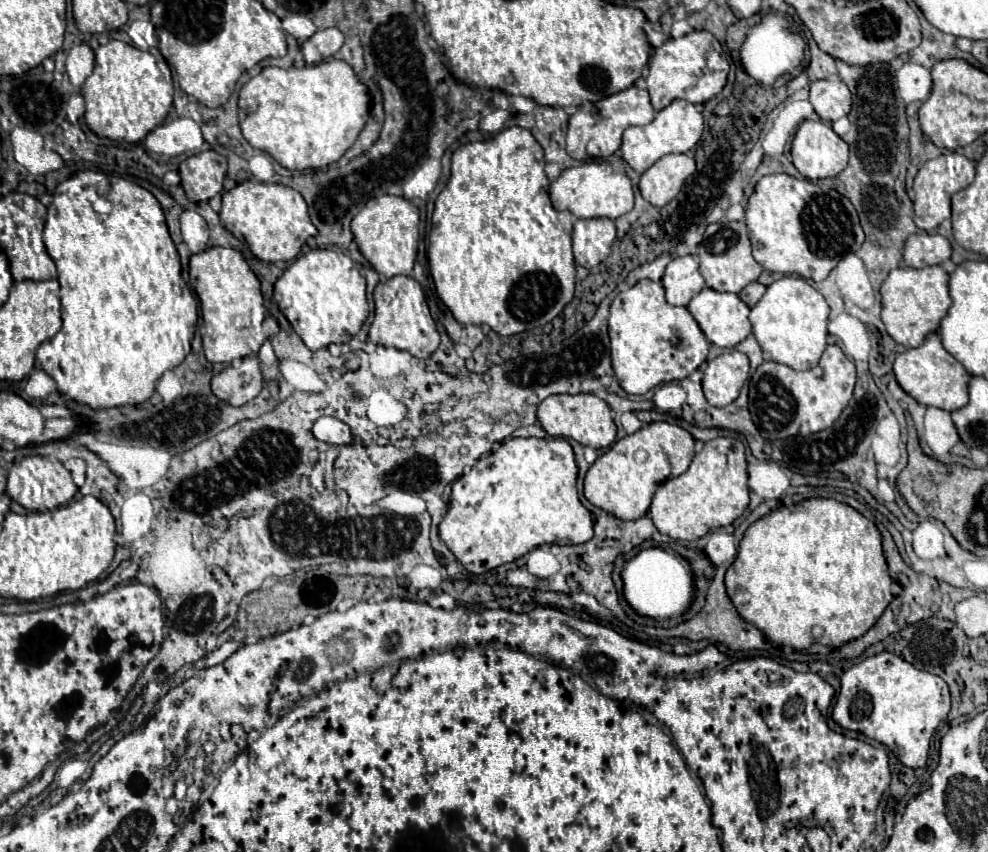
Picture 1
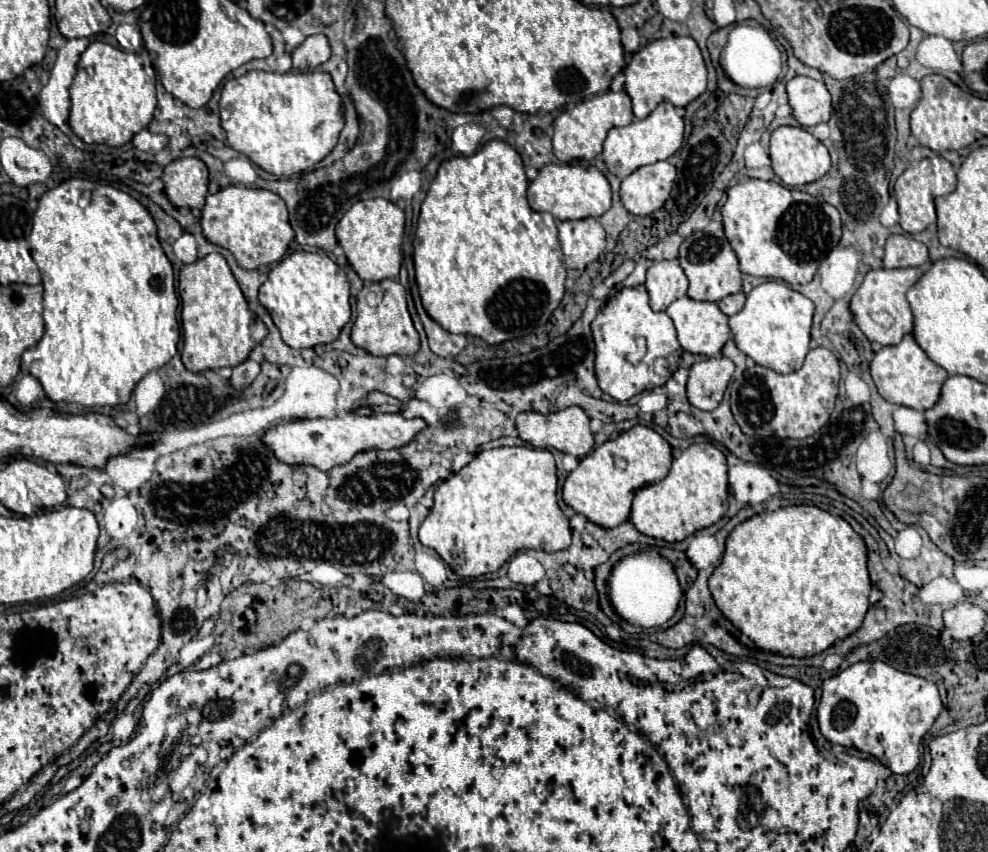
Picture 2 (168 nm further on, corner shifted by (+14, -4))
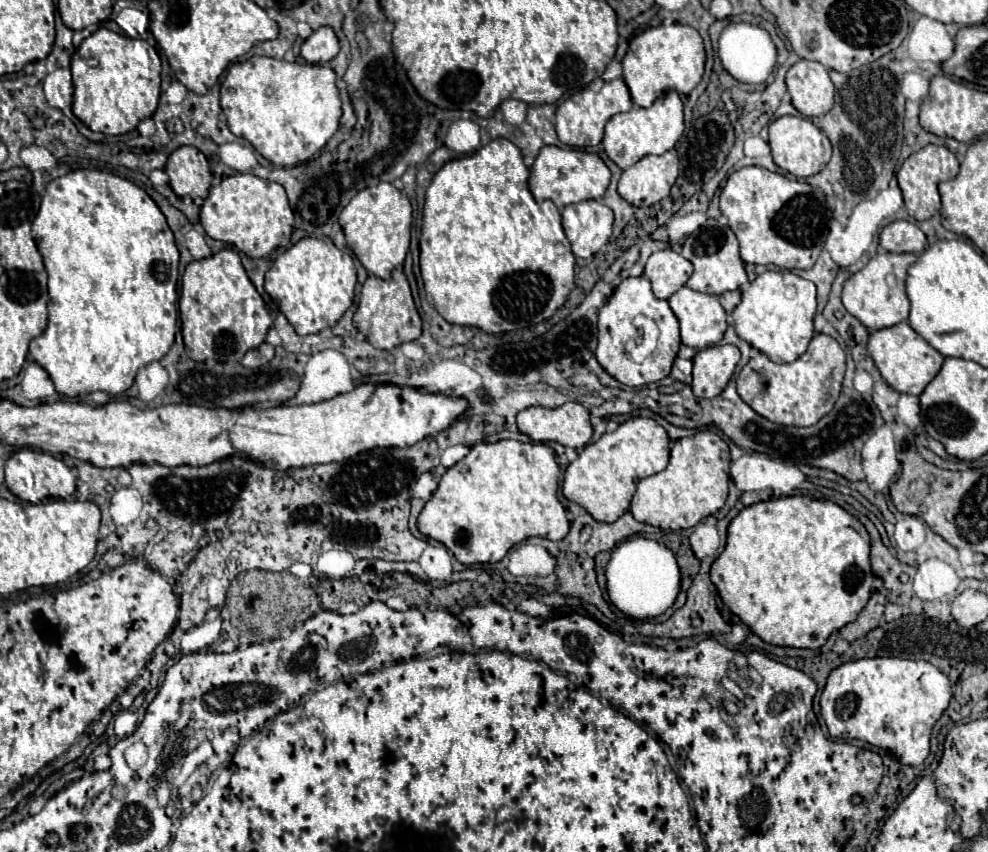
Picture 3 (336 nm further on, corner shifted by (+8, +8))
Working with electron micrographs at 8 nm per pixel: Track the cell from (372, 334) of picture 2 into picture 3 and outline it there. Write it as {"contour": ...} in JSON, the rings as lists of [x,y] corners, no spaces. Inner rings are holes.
{"contour":[[[394,270],[390,280],[382,280],[376,276],[368,276],[362,292],[360,292],[360,302],[354,314],[354,326],[366,336],[366,340],[380,350],[392,350],[396,346],[400,346],[402,342],[414,340],[420,334],[420,318],[410,294],[410,286],[408,280],[404,276],[404,272]]]}

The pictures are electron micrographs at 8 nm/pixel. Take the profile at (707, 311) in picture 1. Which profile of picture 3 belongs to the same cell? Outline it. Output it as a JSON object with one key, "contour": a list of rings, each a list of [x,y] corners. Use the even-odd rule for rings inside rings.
{"contour":[[[682,286],[668,302],[680,322],[680,338],[684,346],[702,350],[722,340],[728,324],[726,312],[716,296]]]}

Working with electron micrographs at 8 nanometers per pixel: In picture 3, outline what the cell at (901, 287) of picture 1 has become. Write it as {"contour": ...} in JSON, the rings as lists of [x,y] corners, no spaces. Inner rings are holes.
{"contour":[[[880,252],[870,258],[870,262],[852,274],[844,286],[842,286],[842,304],[844,308],[858,318],[870,332],[882,330],[888,326],[894,326],[896,322],[902,322],[908,318],[910,302],[906,298],[904,282],[906,282],[906,270],[908,266],[916,262],[914,254],[892,254],[892,252]]]}

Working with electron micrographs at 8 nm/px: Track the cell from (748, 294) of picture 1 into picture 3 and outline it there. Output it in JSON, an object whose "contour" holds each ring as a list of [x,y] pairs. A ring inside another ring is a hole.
{"contour":[[[724,292],[724,294],[718,296],[718,300],[720,300],[722,308],[724,308],[724,310],[728,312],[728,316],[730,316],[730,312],[740,304],[740,292]]]}

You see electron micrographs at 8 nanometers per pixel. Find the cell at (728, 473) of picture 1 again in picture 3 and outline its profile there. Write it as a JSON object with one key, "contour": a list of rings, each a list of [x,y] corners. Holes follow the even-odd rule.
{"contour":[[[700,430],[694,436],[680,438],[672,444],[668,466],[638,482],[630,514],[644,524],[662,528],[664,532],[678,532],[696,526],[702,518],[720,510],[728,498],[728,444],[712,430]]]}

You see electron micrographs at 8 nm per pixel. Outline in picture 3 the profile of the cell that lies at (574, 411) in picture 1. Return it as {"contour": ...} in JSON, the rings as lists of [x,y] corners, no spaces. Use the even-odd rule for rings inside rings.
{"contour":[[[568,402],[560,408],[526,408],[518,414],[518,430],[534,442],[558,442],[582,450],[592,438],[590,414],[582,404]]]}

